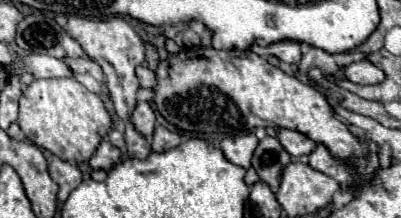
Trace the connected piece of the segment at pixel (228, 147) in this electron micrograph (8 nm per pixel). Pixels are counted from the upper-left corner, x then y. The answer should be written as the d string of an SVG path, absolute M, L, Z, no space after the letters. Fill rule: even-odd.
M242 133L242 135L226 137L220 141L220 147L222 147L226 159L244 169L250 167L252 153L254 153L256 145L258 145L258 137L254 133Z

